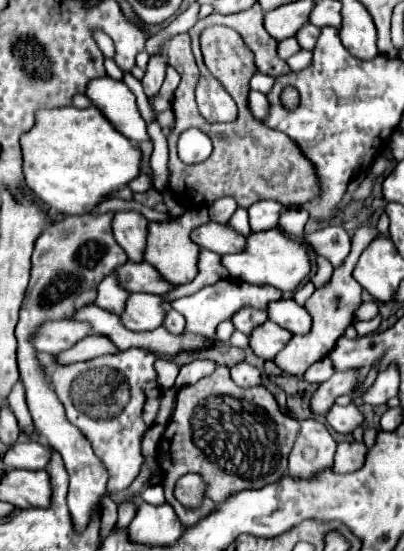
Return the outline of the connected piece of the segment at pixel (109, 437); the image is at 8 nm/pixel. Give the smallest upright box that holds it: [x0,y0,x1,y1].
[51,349,161,491]

